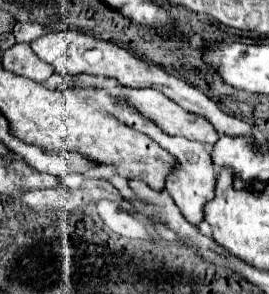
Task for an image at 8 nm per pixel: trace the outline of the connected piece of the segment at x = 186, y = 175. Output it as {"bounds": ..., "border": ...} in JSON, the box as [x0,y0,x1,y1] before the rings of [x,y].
{"bounds":[96,92,216,226],"border":[[[96,92],[96,100],[100,106],[104,106],[112,116],[116,116],[120,122],[136,128],[138,132],[144,132],[146,136],[150,136],[154,142],[158,142],[164,150],[168,150],[170,154],[174,154],[180,162],[178,170],[174,170],[174,174],[170,174],[170,178],[166,178],[166,190],[172,196],[172,200],[176,202],[176,206],[180,208],[182,216],[194,224],[200,226],[200,222],[204,220],[204,206],[214,198],[214,186],[216,186],[216,172],[214,166],[210,162],[210,154],[204,150],[204,146],[200,142],[192,142],[186,138],[174,138],[164,134],[162,130],[158,130],[158,126],[154,126],[150,120],[142,118],[138,112],[134,112],[134,108],[124,106],[124,104],[116,104],[114,98],[110,98],[106,92]]]}

